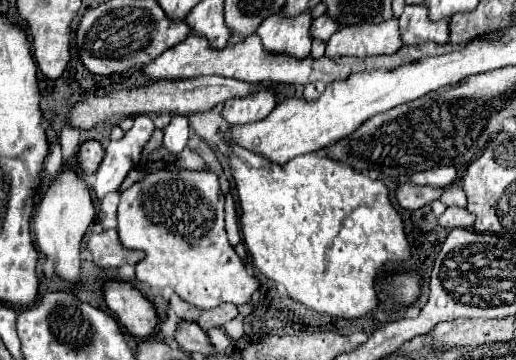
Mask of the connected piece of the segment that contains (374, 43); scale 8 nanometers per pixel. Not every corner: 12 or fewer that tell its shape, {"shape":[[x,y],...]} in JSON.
{"shape":[[398,19],[350,25],[326,57],[390,55],[402,47]]}

